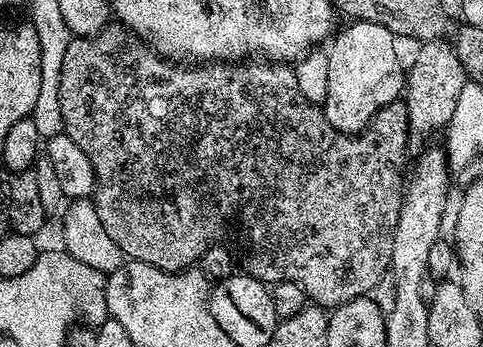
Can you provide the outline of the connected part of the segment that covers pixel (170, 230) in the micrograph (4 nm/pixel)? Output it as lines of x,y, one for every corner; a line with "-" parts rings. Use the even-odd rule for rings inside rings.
108,24
101,32
92,35
91,38
71,37
70,43
68,44
68,52
64,52
64,64
60,68
58,98
63,131
72,140
76,140
76,145
84,152
84,156
88,156
88,160
91,161
92,168
94,169
96,184
94,185
94,193
92,195
92,205
95,215
104,226
104,230
108,236
115,241
116,247
120,248
120,252
129,259
129,261
152,264
152,268
160,268
169,274
181,274
183,270
189,270
195,264
201,263
202,257
210,251
211,246
225,243
227,241
225,238
230,238
234,233
238,233
242,234
242,242
246,245
245,273
267,284
284,281
295,282
302,286
307,299
309,299
313,305
323,308
342,306
348,300
369,295
371,291
373,291
374,285
380,280
380,276
384,276
389,271
390,261
392,260
392,240
396,232
396,224
398,223
400,208
402,207
404,197
404,176
402,180
402,173
406,170
406,154
408,155
409,147
409,116
405,101
390,102
384,108
380,108
380,112
376,112
374,119
358,134
345,134
336,128
332,128
332,124
328,124
325,109
323,109
321,105
314,105
302,95
300,88
296,84
293,65
269,60
246,60
243,62
238,60
233,62
219,62
215,60
205,64
179,64
177,61
163,58
162,55
157,54
154,50
150,49
142,39
135,36
134,33
127,30
126,27
121,24

